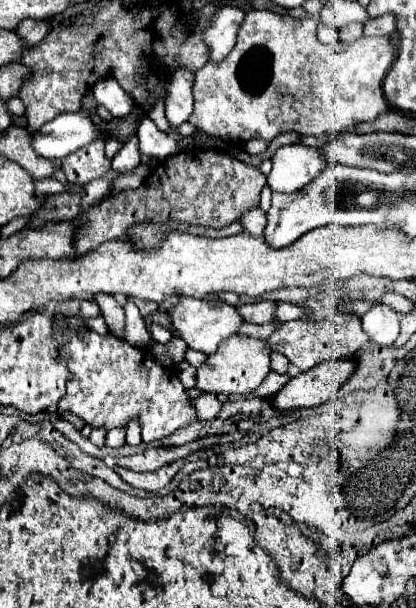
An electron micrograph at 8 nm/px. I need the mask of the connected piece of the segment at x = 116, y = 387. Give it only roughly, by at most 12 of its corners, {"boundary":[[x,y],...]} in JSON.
{"boundary":[[73,332],[57,404],[145,442],[195,420],[177,378],[113,334]]}

